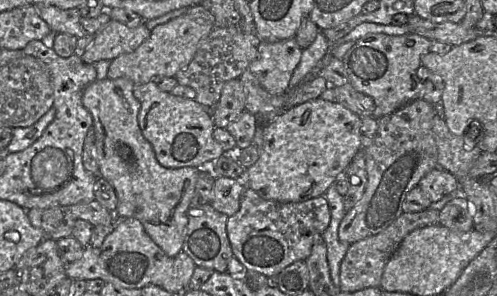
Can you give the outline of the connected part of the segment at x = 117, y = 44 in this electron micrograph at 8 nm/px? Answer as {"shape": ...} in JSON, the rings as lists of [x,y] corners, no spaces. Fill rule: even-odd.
{"shape":[[[111,19],[94,35],[92,43],[81,54],[81,60],[92,65],[99,60],[111,61],[120,55],[133,52],[150,34],[145,22],[137,27],[128,27]]]}

